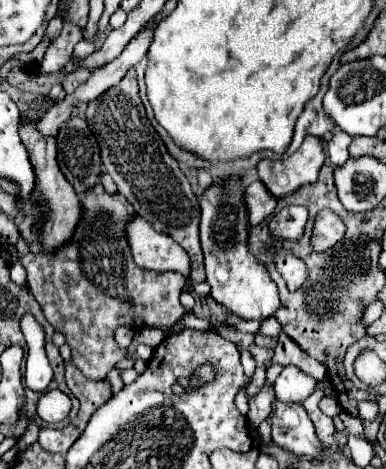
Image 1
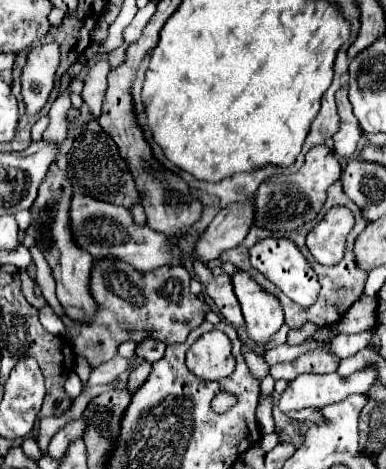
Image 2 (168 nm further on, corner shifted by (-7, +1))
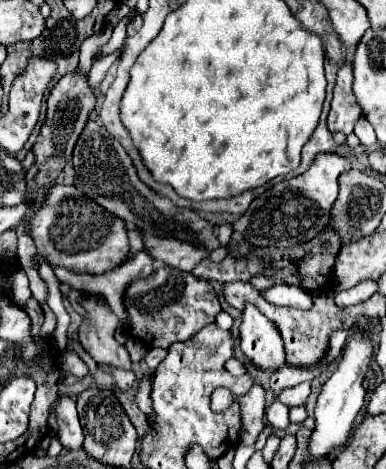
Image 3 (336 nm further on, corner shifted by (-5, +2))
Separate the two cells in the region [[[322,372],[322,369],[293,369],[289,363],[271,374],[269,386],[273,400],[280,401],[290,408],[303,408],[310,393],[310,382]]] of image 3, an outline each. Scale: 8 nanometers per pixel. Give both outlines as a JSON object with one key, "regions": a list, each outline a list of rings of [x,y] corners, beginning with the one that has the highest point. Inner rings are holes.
{"regions":[[[[285,363],[284,367],[276,370],[271,374],[269,386],[273,393],[273,400],[278,401],[280,392],[283,390],[297,386],[303,381],[313,381],[322,372],[322,369],[293,369],[289,363]]],[[[303,381],[297,386],[280,392],[278,401],[290,408],[303,408],[307,404],[307,397],[310,393],[310,381]]]]}

